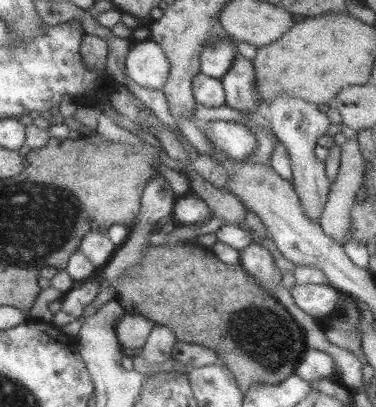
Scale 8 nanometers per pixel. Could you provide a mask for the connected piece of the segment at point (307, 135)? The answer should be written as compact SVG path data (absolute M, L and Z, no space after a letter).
M278 95L272 103L264 107L267 119L270 121L272 133L285 146L290 159L292 171L291 182L300 201L301 209L307 219L317 221L324 208L329 189L329 180L324 170L324 162L315 157L315 141L324 135L329 127L330 119L325 112L319 111L315 104L303 99Z

